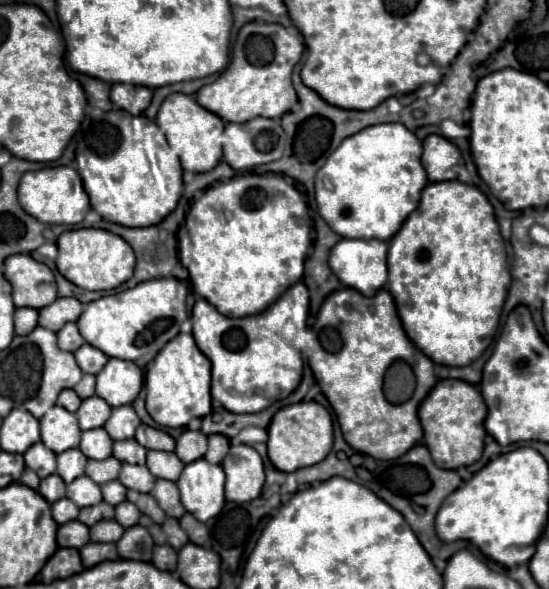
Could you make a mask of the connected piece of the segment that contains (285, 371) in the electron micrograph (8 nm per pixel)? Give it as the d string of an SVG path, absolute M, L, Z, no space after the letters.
M303 282L293 284L263 312L243 318L223 316L205 300L195 302L191 316L193 336L199 350L213 364L211 396L235 414L261 412L275 400L287 398L301 382L303 358L293 346L293 338L305 326L307 316L309 292Z

